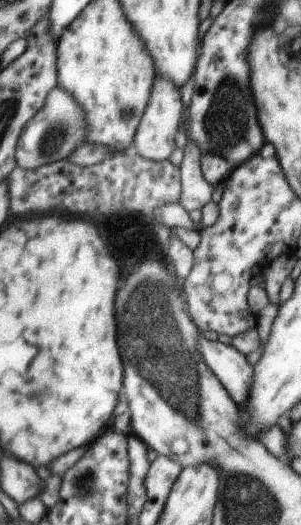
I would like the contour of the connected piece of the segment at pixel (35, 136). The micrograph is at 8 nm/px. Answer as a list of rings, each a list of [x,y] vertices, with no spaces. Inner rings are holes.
[[[55,86],[45,105],[22,131],[16,151],[18,165],[37,170],[44,165],[67,160],[81,145],[87,143],[86,113],[84,107],[63,86]]]

